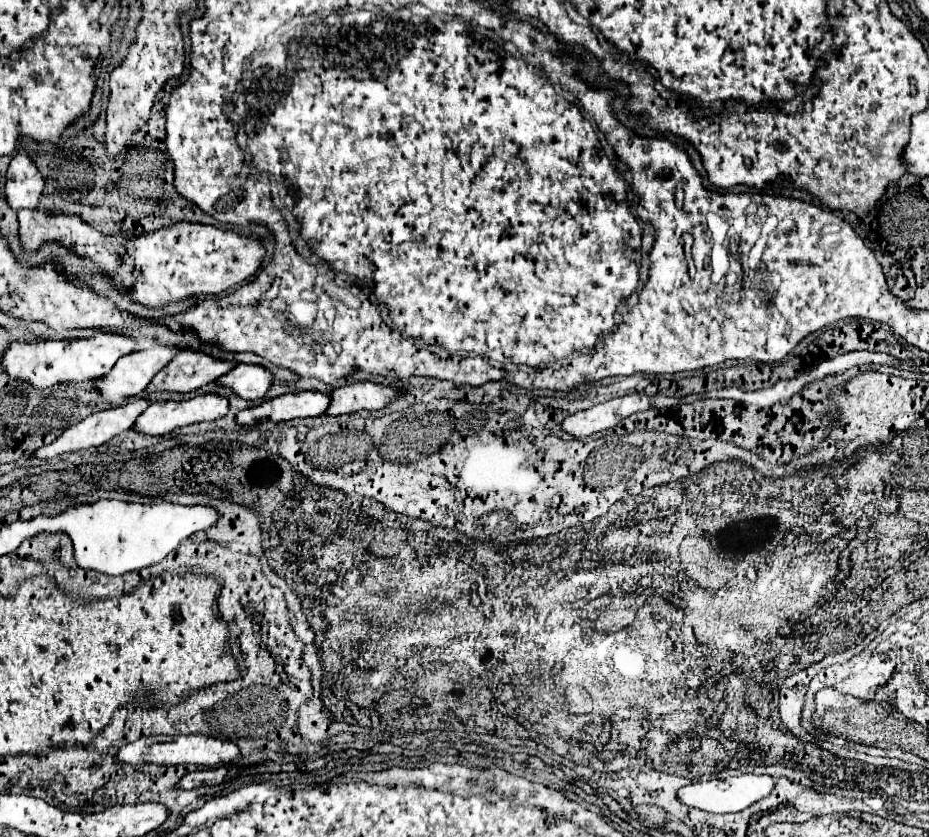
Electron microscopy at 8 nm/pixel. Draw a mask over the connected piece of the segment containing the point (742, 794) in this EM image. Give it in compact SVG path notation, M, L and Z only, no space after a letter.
M737 775L737 777L729 777L729 779L715 779L715 781L705 781L705 783L693 783L687 785L683 789L679 789L679 799L689 805L689 807L697 807L703 811L711 811L711 813L737 813L743 811L747 807L751 807L753 803L769 797L775 789L775 777L771 775Z

